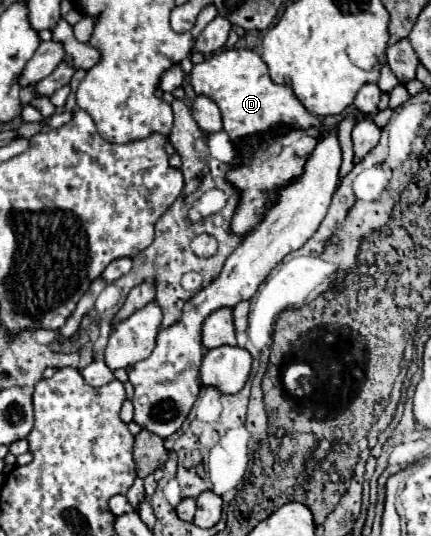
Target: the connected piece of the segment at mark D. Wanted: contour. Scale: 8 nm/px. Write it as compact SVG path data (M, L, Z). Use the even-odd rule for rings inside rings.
M230 49L230 51L222 51L218 55L212 55L206 61L194 65L190 79L192 79L192 87L198 95L208 95L216 101L216 105L222 111L224 129L230 135L230 139L236 143L238 155L242 157L242 163L234 165L232 171L228 171L226 179L240 191L240 205L232 219L232 231L236 235L246 235L252 231L252 227L256 223L262 221L262 211L266 209L266 205L270 205L276 199L278 187L290 183L294 177L298 177L302 173L302 167L304 167L310 151L314 149L314 145L320 139L322 123L318 121L318 117L314 117L312 113L306 111L306 107L294 97L294 93L288 85L272 83L266 63L262 61L260 55L256 55L250 49Z

